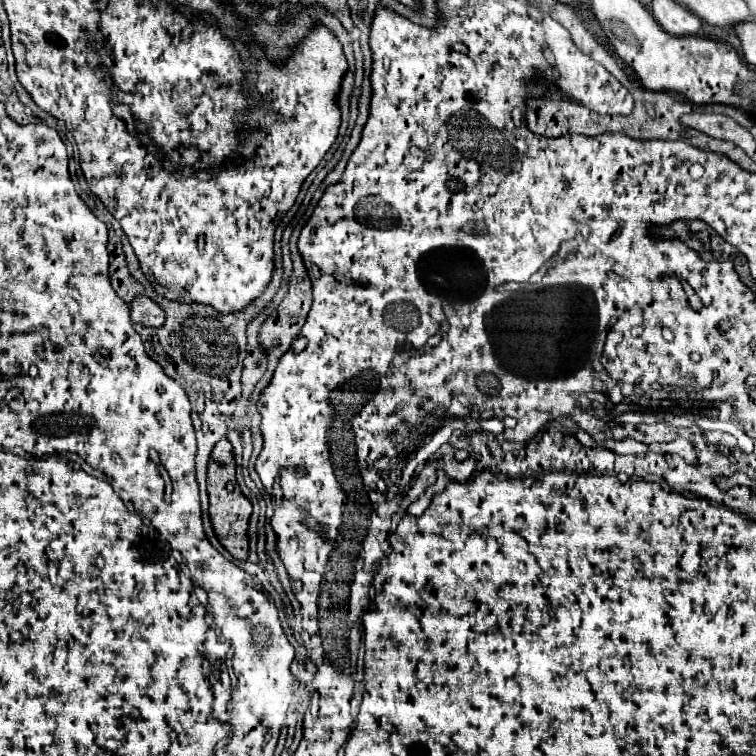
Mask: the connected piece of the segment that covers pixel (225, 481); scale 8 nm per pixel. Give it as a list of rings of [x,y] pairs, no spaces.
[[[228,439],[216,443],[212,451],[212,459],[208,465],[208,495],[210,495],[210,521],[218,541],[230,551],[234,559],[246,561],[248,559],[248,519],[252,513],[252,503],[242,495],[236,483],[236,463],[234,451]]]

